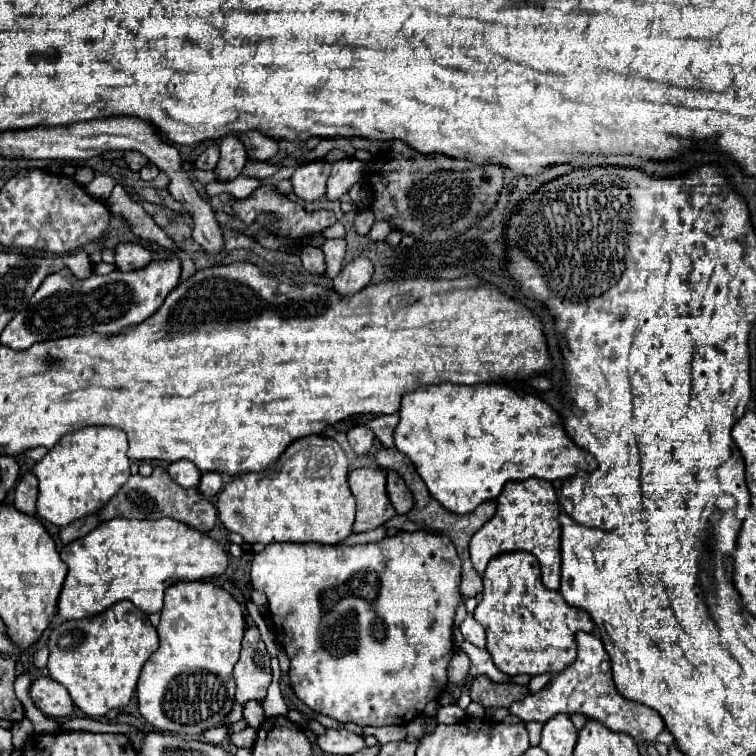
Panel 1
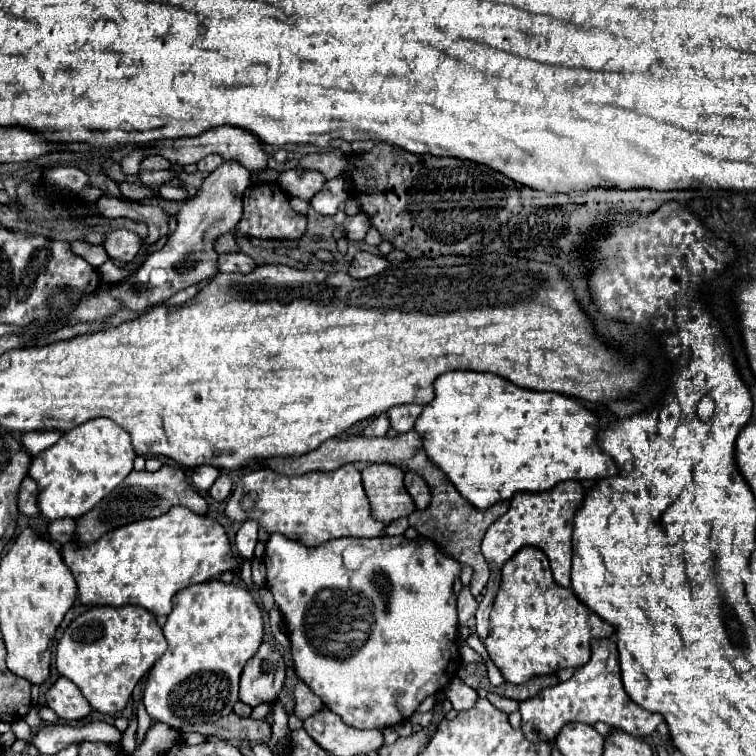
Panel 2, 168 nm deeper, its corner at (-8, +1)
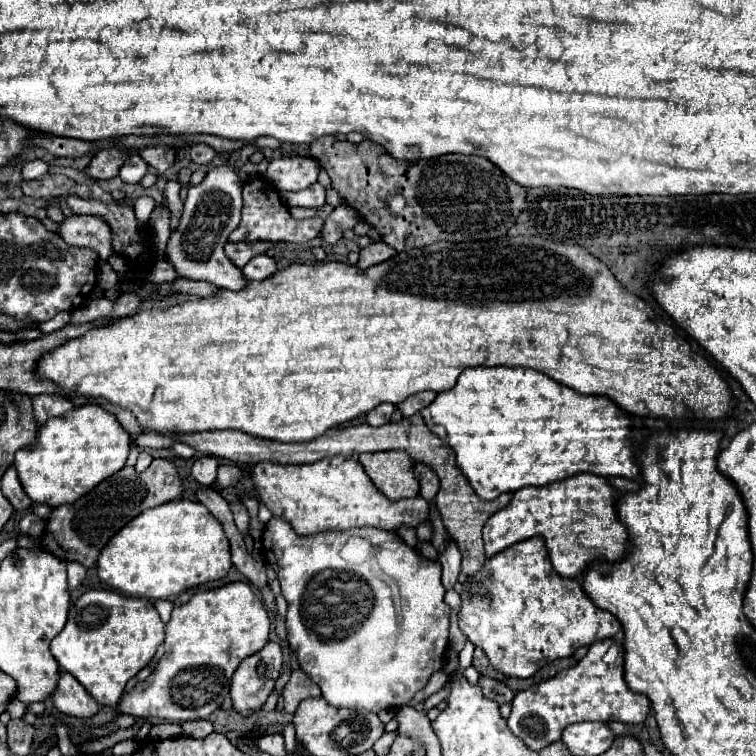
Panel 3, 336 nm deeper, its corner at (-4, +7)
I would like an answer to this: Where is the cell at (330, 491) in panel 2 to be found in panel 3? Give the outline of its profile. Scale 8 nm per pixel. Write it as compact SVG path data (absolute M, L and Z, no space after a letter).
M332 456L322 458L314 464L300 466L280 466L270 462L260 462L250 472L252 486L260 502L272 512L272 516L286 520L298 534L316 534L322 530L348 530L354 526L376 526L382 530L396 530L406 524L416 528L428 518L428 502L422 498L392 502L382 496L370 478L366 476L362 464L354 458Z

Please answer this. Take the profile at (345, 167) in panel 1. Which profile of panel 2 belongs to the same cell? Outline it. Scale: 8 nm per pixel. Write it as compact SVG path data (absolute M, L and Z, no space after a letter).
M334 178L334 180L326 180L324 188L310 200L310 206L318 214L334 216L338 210L338 204L348 198L350 198L350 194L348 194L346 178Z

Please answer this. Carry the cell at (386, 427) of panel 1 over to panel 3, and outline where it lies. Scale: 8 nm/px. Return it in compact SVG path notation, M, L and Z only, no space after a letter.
M418 392L418 394L410 396L410 398L406 398L402 404L398 404L398 410L402 412L404 418L410 418L416 412L420 412L422 408L426 408L434 398L436 398L434 392Z

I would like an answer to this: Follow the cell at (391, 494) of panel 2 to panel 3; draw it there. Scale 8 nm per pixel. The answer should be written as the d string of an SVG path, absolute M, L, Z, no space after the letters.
M404 452L360 454L360 462L374 486L388 500L406 500L418 496L418 480L414 480L414 462Z

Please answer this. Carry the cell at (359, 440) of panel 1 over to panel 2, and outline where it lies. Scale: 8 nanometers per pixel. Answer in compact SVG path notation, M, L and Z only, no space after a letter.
M380 414L376 416L366 428L364 428L364 436L386 436L386 432L390 430L390 420L388 420L388 414Z

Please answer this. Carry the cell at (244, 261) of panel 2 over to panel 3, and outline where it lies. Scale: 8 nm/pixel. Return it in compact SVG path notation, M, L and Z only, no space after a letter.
M260 254L260 256L254 256L244 268L240 268L242 274L248 278L248 280L262 280L262 278L268 278L276 272L276 262L266 256L266 254Z

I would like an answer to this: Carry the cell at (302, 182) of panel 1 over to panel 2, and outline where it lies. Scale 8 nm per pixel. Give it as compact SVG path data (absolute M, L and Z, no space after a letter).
M286 170L278 174L278 184L290 196L298 196L302 200L310 200L322 186L324 176L316 170Z

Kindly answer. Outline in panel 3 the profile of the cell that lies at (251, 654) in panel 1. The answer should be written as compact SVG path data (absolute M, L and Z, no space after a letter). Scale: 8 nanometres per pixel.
M268 642L260 652L244 658L230 682L230 698L234 710L248 716L262 708L270 696L282 670L282 650L276 642Z

